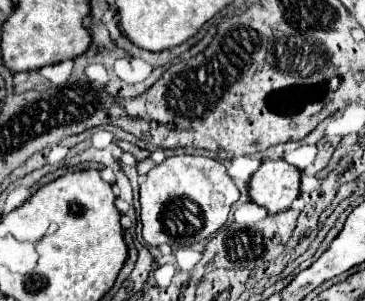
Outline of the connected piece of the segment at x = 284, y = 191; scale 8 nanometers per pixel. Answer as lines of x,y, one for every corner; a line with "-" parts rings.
262,160
260,168
248,182
248,194
252,202
266,208
270,214
278,214
290,208
298,198
300,170
284,160

